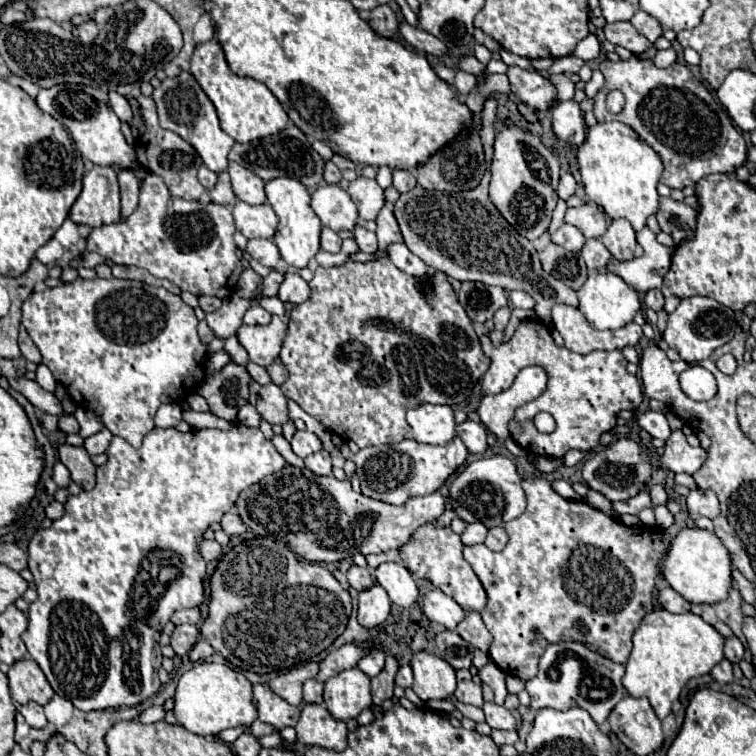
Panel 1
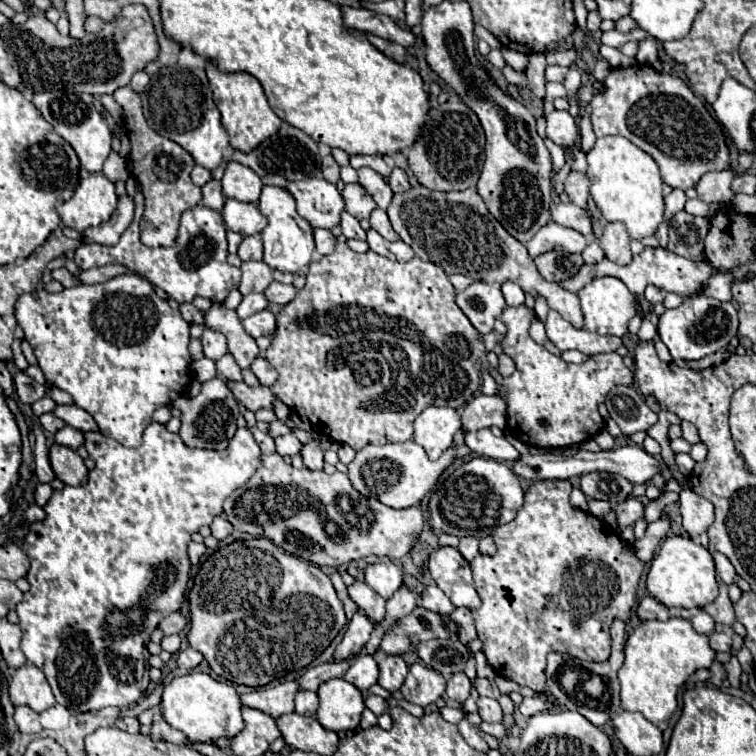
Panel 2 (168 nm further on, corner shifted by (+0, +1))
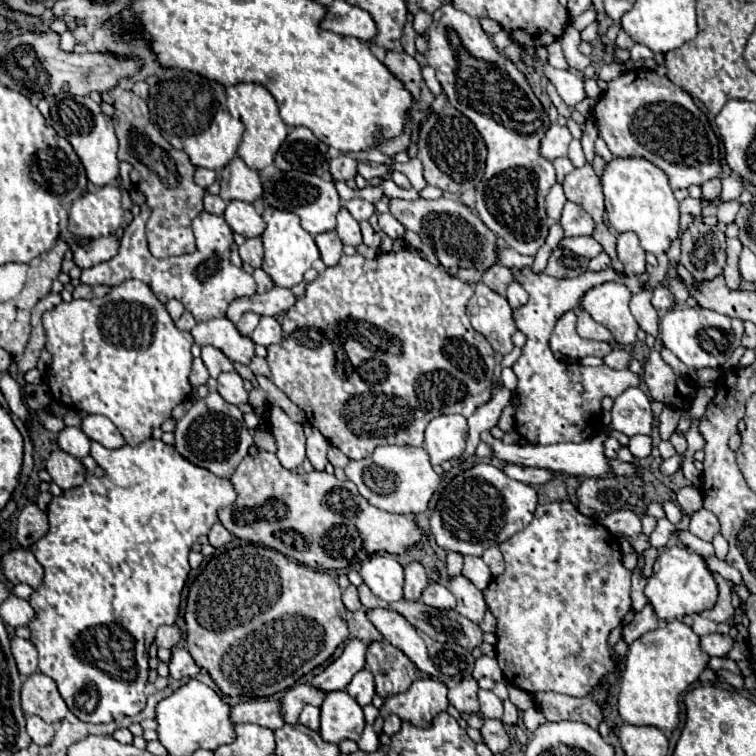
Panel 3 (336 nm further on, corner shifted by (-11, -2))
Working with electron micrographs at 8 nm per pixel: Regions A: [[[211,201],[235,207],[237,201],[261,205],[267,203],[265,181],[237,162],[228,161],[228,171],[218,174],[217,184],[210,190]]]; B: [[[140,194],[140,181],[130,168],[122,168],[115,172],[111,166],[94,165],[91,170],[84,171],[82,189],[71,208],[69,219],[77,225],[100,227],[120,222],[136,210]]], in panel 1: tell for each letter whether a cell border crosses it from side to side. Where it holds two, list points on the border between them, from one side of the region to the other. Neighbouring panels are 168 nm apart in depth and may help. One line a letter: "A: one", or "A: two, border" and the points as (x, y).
A: two, border (228, 171), (232, 190), (238, 200)
B: two, border (118, 173), (117, 182), (119, 186), (120, 215), (122, 217)

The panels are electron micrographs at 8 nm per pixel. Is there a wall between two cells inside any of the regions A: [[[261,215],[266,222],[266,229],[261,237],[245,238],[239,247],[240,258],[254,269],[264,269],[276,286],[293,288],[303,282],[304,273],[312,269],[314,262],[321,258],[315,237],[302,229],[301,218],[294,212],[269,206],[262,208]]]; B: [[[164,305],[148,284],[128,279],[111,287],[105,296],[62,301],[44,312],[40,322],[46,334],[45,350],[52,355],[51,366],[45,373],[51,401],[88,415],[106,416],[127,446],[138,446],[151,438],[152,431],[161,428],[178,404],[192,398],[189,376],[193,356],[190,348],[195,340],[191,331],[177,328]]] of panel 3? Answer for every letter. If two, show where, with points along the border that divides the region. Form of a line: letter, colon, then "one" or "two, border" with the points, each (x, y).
A: two, border (261, 237), (263, 243), (261, 267)
B: one

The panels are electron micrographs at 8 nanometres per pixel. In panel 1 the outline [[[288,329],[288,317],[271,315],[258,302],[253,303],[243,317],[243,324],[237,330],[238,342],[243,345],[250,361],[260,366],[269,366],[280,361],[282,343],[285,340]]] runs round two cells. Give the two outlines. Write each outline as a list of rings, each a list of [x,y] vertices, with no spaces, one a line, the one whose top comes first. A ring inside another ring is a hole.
[[[258,302],[253,303],[243,317],[243,324],[248,325],[265,325],[271,321],[272,315],[267,312]]]
[[[272,315],[268,324],[242,324],[236,334],[250,361],[266,367],[280,361],[280,352],[287,329],[287,316]]]

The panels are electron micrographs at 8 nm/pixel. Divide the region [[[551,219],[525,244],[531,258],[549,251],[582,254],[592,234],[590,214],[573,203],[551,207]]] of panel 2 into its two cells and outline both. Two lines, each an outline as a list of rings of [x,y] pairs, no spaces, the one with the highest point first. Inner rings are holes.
[[[560,202],[557,206],[551,207],[550,216],[551,220],[562,225],[562,227],[574,229],[574,231],[581,233],[586,238],[591,237],[591,216],[581,207],[577,207],[577,205],[570,202]]]
[[[548,220],[544,227],[541,227],[537,234],[525,244],[531,258],[537,258],[542,253],[549,251],[564,251],[565,253],[582,254],[589,242],[581,233],[562,227],[553,220]]]

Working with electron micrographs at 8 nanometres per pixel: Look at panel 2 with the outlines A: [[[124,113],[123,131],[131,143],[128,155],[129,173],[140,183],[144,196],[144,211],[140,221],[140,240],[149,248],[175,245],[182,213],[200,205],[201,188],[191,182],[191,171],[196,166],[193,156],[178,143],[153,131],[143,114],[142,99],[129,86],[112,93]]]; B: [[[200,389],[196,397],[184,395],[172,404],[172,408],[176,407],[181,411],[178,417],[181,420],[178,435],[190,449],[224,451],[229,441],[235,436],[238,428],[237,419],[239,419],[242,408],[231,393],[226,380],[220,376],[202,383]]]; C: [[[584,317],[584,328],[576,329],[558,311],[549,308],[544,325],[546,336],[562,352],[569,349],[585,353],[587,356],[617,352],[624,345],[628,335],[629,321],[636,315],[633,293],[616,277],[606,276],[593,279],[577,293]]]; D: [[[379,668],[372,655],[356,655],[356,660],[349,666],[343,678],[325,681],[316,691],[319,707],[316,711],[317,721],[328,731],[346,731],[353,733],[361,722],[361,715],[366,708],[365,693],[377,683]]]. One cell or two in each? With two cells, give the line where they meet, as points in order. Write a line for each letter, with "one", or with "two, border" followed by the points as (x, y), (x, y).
A: one
B: one
C: two, border (584, 328), (602, 335), (619, 336), (623, 339)
D: two, border (342, 678), (353, 684), (364, 695)

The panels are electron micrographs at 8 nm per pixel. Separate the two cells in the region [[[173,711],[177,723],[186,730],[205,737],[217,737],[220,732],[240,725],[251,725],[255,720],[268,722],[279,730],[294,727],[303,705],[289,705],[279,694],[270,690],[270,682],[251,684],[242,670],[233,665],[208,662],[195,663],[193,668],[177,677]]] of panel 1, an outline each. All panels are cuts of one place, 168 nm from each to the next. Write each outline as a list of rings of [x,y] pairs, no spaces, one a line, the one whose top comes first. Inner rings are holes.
[[[208,662],[195,663],[193,668],[177,677],[173,711],[177,723],[186,730],[205,737],[217,737],[220,732],[240,725],[251,725],[258,719],[253,684],[242,670],[233,665]]]
[[[270,682],[255,684],[253,693],[258,720],[268,722],[279,730],[297,724],[303,705],[289,705],[279,694],[270,690]]]

